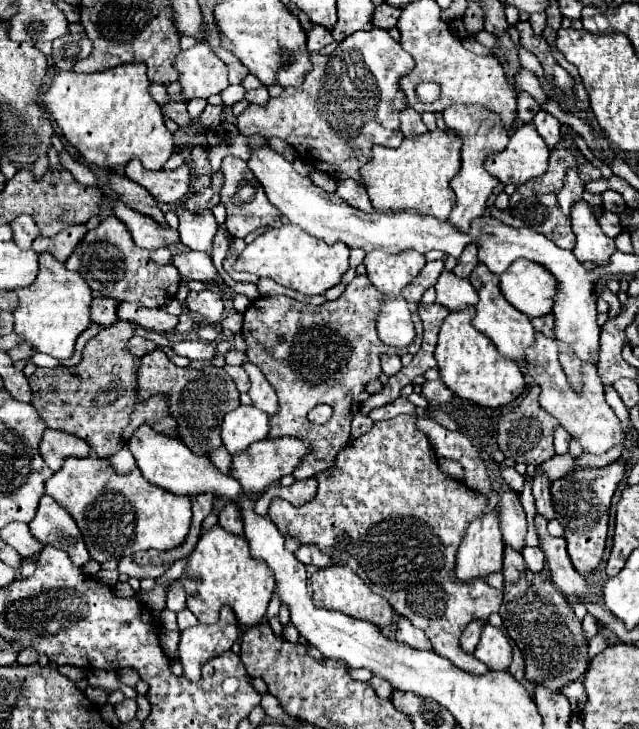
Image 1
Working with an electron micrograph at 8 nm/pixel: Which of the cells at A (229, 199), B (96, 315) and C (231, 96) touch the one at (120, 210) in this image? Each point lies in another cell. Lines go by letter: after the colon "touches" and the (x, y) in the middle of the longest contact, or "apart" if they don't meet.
A: apart
B: apart
C: apart

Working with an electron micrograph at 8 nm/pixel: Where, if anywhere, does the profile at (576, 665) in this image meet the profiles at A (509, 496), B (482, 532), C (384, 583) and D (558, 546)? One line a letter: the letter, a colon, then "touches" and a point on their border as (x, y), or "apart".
A: touches (512, 548)
B: touches (502, 558)
C: touches (501, 600)
D: touches (560, 590)

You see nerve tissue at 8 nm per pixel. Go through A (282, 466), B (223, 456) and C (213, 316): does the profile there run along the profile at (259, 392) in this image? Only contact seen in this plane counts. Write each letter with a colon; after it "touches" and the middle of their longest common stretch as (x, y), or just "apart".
A: apart
B: apart
C: apart

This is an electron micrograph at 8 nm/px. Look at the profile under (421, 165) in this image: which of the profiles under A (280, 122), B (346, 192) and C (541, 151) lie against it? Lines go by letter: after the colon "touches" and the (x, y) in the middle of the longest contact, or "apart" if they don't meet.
A: touches (372, 156)
B: touches (369, 198)
C: apart

